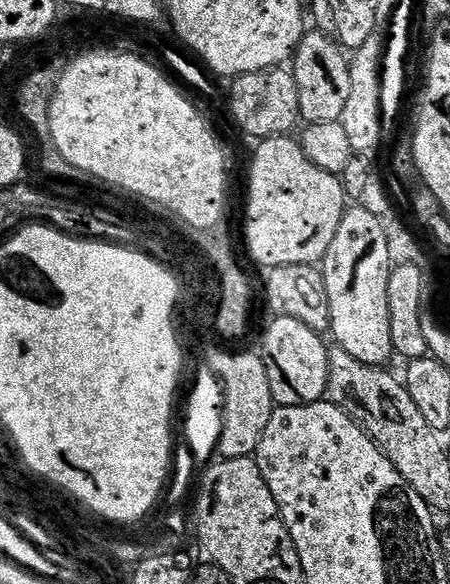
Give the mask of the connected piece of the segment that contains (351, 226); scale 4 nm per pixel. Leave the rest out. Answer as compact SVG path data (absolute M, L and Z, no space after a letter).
M358 204L356 205L356 207L349 207L345 211L340 228L337 229L336 236L333 238L332 244L328 246L328 252L324 255L320 263L324 288L328 292L328 308L330 309L329 333L331 335L334 334L335 340L338 341L339 348L342 349L339 351L341 351L346 358L364 366L376 366L382 368L387 365L385 362L388 361L389 358L393 359L395 357L394 345L392 344L392 328L390 327L390 317L388 316L388 280L391 279L393 265L390 260L388 243L384 230L382 229L381 220L379 220L375 211Z

